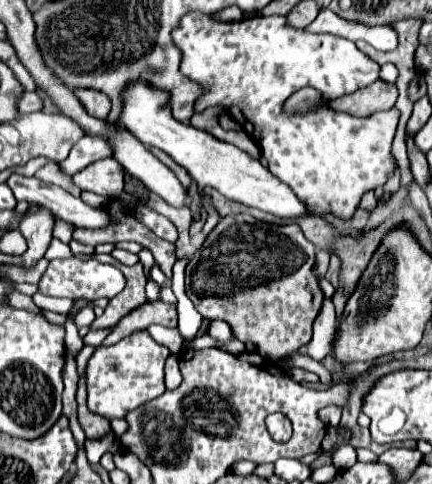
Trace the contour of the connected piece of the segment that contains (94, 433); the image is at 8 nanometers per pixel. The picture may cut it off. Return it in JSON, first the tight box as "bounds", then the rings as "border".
{"bounds":[78,378,110,438],"border":[[[84,378],[78,382],[78,422],[80,426],[84,428],[86,436],[88,438],[102,438],[102,434],[110,432],[110,422],[98,414],[92,414],[88,408],[86,408],[86,384],[84,384]]]}

